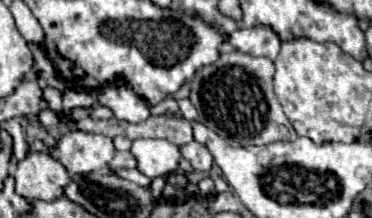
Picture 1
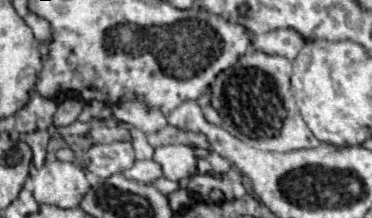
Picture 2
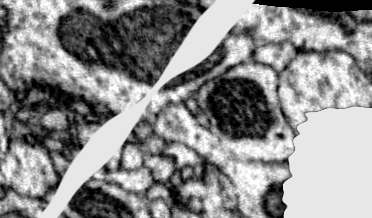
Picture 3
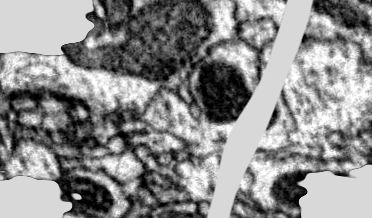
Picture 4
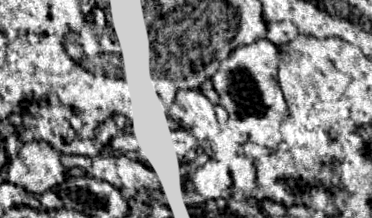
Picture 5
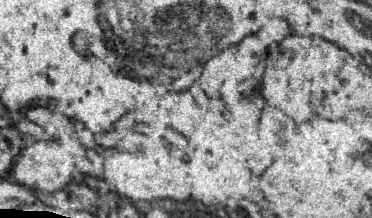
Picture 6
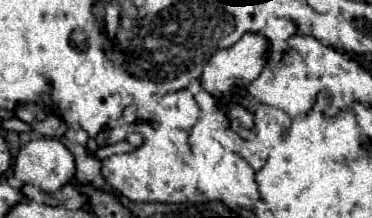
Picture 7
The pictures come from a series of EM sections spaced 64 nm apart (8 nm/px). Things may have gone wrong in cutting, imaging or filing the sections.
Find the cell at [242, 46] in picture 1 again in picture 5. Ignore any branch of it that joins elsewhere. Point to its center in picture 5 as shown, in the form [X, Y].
[278, 35]

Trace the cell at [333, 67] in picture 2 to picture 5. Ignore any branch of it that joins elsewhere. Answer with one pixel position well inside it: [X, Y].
[328, 81]

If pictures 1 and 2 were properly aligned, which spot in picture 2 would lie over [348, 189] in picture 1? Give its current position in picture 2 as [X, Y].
[369, 189]

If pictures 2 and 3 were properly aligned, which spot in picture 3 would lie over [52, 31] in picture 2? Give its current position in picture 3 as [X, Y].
[17, 16]

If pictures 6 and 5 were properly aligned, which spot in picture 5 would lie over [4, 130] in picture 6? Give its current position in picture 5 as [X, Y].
[0, 131]

